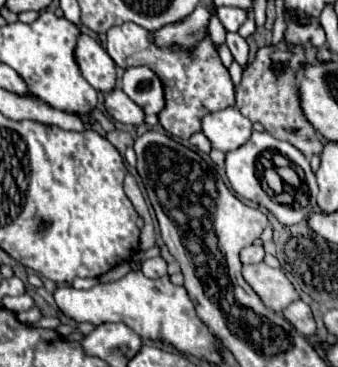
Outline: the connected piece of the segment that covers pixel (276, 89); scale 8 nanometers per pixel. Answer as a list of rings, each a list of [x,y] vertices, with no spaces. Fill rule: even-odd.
[[[286,43],[258,49],[256,59],[242,73],[242,83],[236,89],[236,107],[250,121],[262,123],[264,129],[276,139],[288,141],[298,147],[306,157],[312,157],[322,151],[322,141],[318,139],[318,133],[306,121],[300,109],[298,75],[302,75],[302,59],[306,59],[302,49],[286,47]]]

